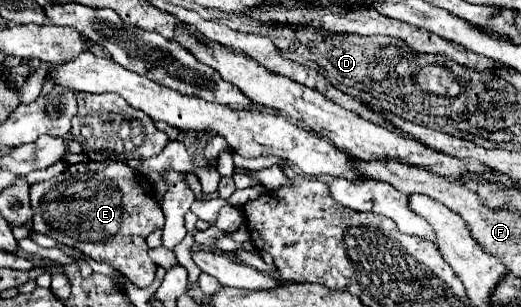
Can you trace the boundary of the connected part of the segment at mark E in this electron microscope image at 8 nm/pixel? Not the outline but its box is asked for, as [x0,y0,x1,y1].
[31,161,163,287]

